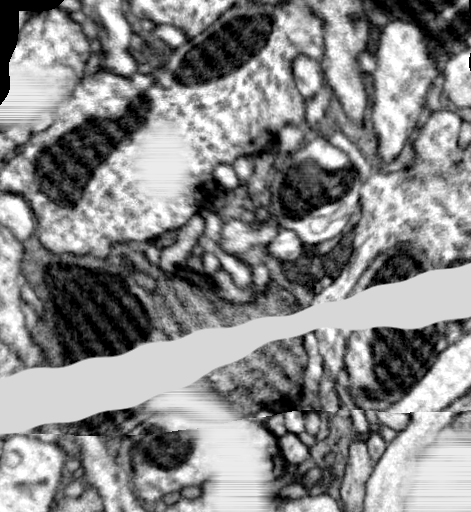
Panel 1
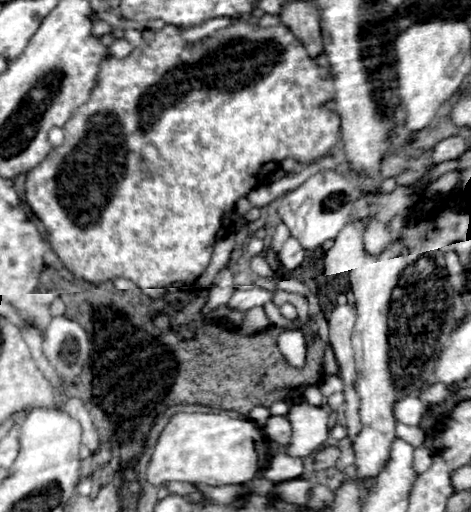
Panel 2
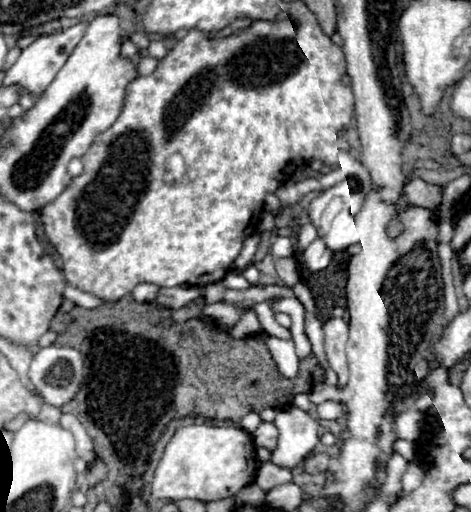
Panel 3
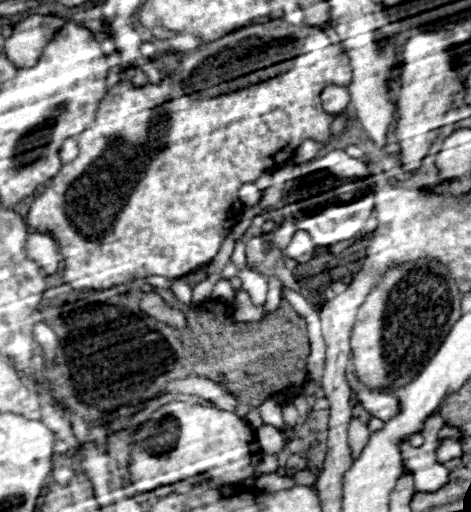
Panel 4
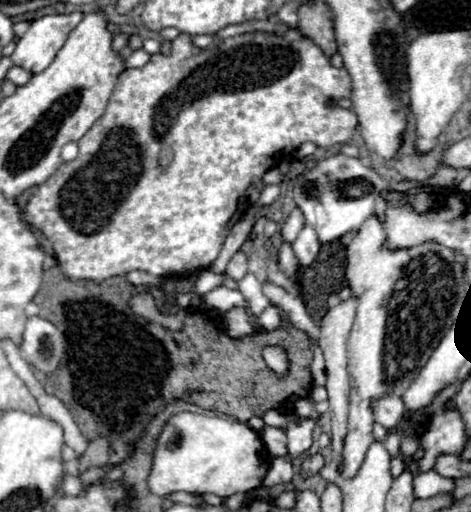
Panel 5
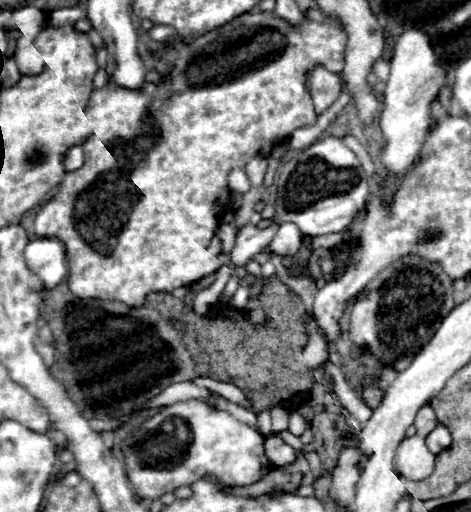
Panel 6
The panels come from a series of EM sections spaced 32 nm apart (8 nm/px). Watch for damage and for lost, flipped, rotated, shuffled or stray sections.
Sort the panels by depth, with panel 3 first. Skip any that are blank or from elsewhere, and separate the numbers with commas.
3, 2, 5, 4, 1, 6

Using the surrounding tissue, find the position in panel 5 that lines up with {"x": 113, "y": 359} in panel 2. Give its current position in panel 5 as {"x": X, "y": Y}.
{"x": 95, "y": 354}

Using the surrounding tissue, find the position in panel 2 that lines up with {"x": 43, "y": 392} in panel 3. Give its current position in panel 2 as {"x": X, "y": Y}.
{"x": 54, "y": 371}

